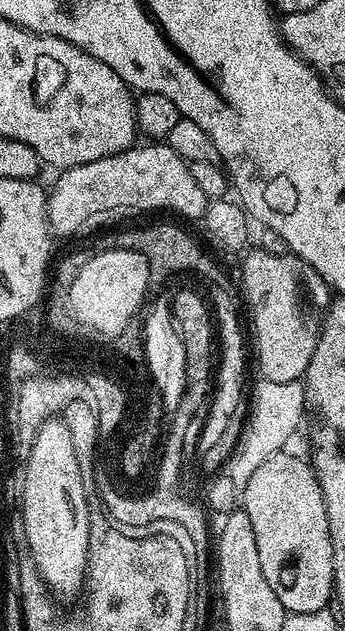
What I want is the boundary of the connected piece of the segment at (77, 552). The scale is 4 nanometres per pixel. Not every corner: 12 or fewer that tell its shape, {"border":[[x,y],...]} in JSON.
{"border":[[60,418],[23,463],[19,510],[50,592],[88,565],[82,460]]}

